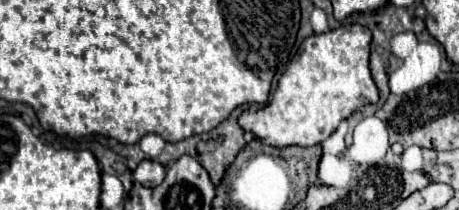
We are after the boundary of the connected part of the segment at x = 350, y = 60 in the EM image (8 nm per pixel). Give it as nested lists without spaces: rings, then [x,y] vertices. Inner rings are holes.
[[[360,24],[308,36],[278,80],[278,92],[272,102],[258,112],[242,112],[240,126],[244,132],[276,148],[292,144],[306,148],[324,142],[344,118],[366,104],[378,102],[378,88],[368,66],[370,42],[372,32]]]

